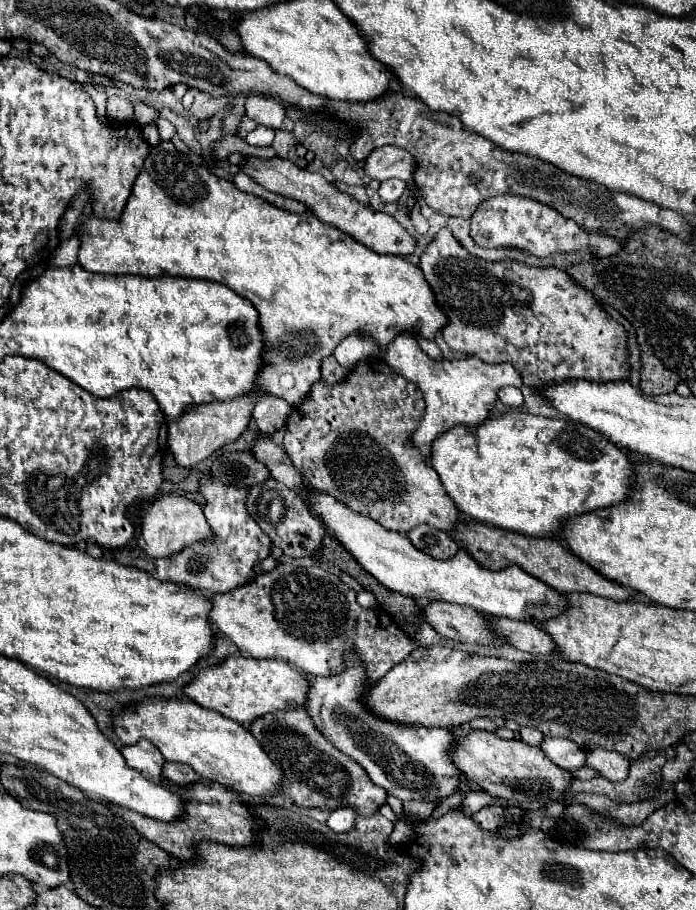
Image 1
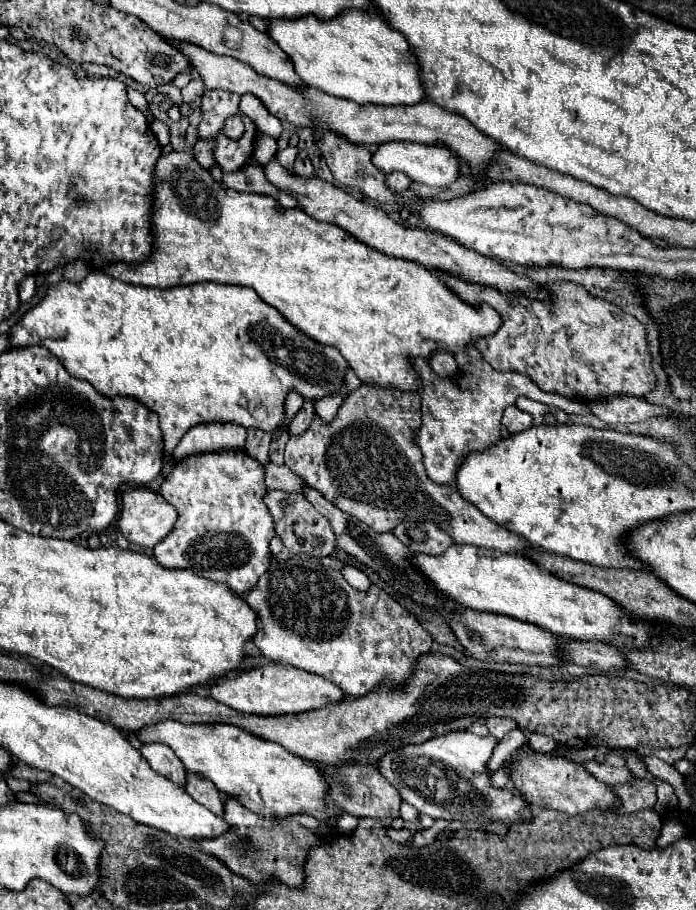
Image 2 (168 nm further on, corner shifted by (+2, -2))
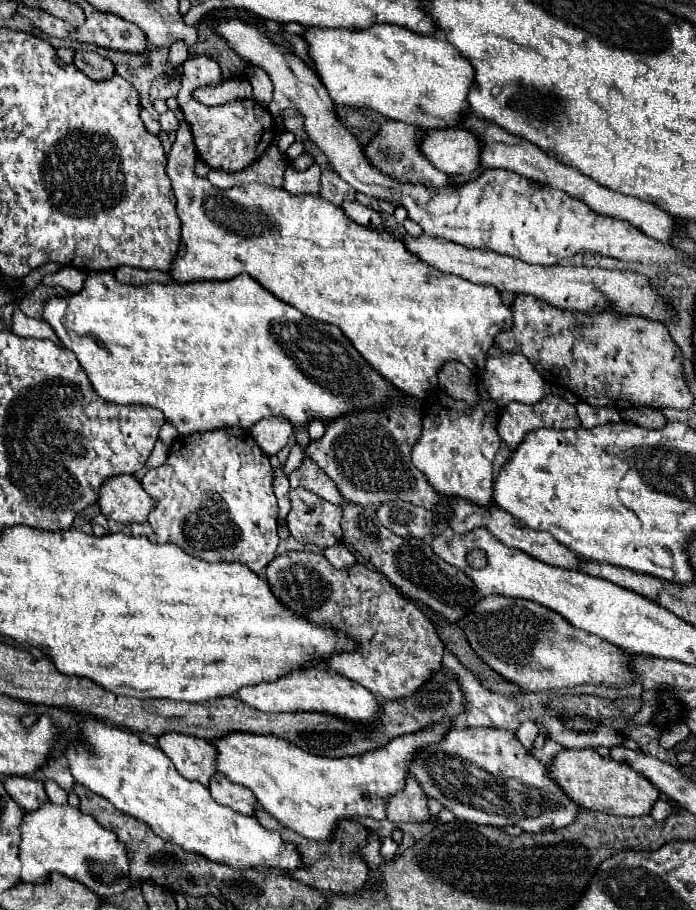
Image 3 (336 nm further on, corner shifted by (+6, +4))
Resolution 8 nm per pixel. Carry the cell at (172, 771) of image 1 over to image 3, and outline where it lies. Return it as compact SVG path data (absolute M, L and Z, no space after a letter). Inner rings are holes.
M217 773L213 777L213 781L209 783L209 791L211 791L211 797L217 803L227 805L227 807L231 807L237 813L253 815L253 811L255 811L257 799L255 799L253 791L247 789L245 785L231 783L223 773Z

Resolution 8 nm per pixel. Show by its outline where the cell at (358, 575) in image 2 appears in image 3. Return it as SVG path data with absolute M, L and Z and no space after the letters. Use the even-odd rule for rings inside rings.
M335 545L335 547L327 547L323 549L323 555L337 567L337 569L345 569L349 565L355 563L353 553L345 547L345 545Z

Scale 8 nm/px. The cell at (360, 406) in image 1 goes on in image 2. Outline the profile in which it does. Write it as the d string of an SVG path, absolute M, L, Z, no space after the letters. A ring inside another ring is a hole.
M363 383L357 391L349 393L337 411L333 421L323 421L319 415L313 417L309 429L301 435L291 435L285 445L285 465L297 473L309 487L325 495L337 509L355 517L357 521L369 525L375 533L393 531L399 523L407 519L431 519L437 527L447 531L455 543L475 545L485 549L497 549L505 553L521 553L531 549L521 537L505 531L501 525L487 519L469 501L461 499L455 487L433 483L423 467L421 451L413 447L413 431L421 425L421 399L417 391L401 391L393 387L377 387Z

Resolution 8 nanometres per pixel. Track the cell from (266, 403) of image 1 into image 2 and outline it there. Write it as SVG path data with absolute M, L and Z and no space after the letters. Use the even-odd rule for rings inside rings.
M91 271L81 283L71 283L63 279L61 283L53 285L47 289L47 295L41 299L41 303L35 309L29 309L21 321L9 331L9 345L11 347L31 347L31 345L41 345L49 349L73 375L75 379L85 379L89 381L101 395L105 397L115 397L115 395L129 395L135 397L137 401L145 403L151 411L159 415L161 421L161 431L163 431L163 441L165 441L165 451L173 453L181 437L191 429L193 425L199 423L209 423L209 421L229 421L229 423L239 423L243 427L255 427L265 433L275 433L279 429L279 423L285 419L283 405L285 397L291 389L297 389L305 399L321 399L325 395L335 393L341 387L343 373L347 369L347 361L341 357L341 353L335 347L321 347L319 343L313 343L309 337L301 335L295 327L291 327L279 311L275 311L271 305L265 305L259 295L251 287L237 287L237 285L217 285L217 283L195 283L195 285L179 285L179 287L169 287L169 289L151 289L151 287L139 287L139 285L129 285L125 281L113 279L105 273Z

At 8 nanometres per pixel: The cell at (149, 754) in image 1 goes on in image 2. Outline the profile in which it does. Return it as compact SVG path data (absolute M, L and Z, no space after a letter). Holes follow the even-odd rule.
M153 743L153 745L143 745L139 751L147 759L153 771L165 775L175 785L181 787L185 785L185 769L181 767L181 761L173 755L173 751L169 751L169 747L165 747L163 743Z

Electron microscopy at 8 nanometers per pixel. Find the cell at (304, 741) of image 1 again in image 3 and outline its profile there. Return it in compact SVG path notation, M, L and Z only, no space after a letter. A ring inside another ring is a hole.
M409 777L409 785L405 785L405 793L401 793L401 797L393 797L393 801L389 801L387 819L393 821L395 825L435 821L437 817L433 817L429 813L427 801L429 801L429 797L421 789L417 779Z

